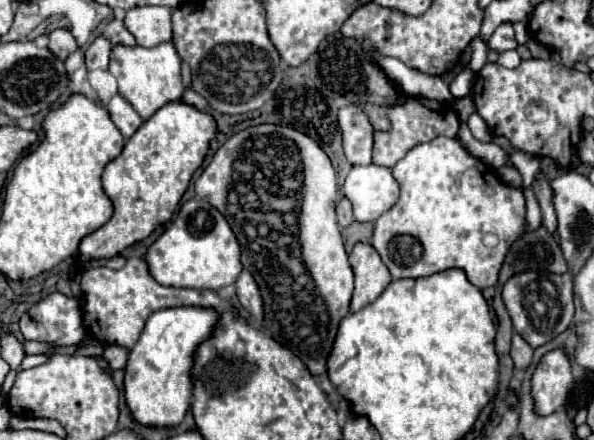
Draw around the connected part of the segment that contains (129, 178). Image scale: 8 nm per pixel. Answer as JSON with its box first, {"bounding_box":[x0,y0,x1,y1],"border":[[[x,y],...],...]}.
{"bounding_box":[81,101,217,263],"border":[[[171,101],[149,117],[127,141],[121,155],[103,171],[103,189],[113,201],[115,213],[103,227],[81,241],[81,263],[113,257],[169,221],[187,191],[193,173],[203,165],[215,131],[217,123],[209,113],[183,101]]]}

